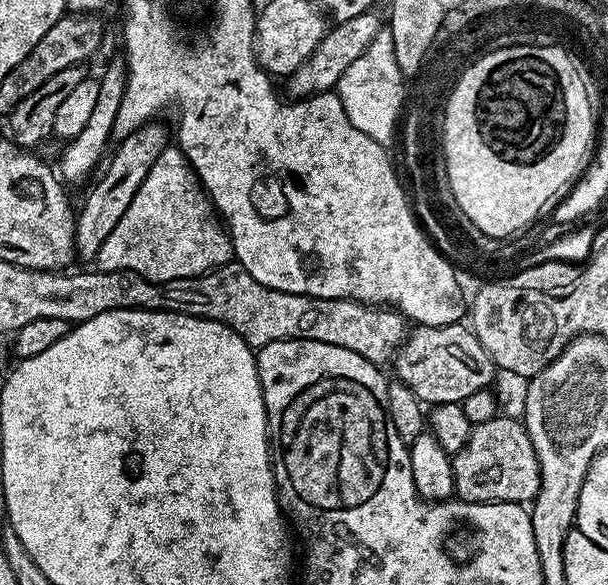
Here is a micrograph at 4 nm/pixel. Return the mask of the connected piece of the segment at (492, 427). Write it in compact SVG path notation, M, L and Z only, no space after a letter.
M496 417L472 426L469 441L451 460L455 495L466 503L530 504L539 492L539 462L529 433L518 418Z

